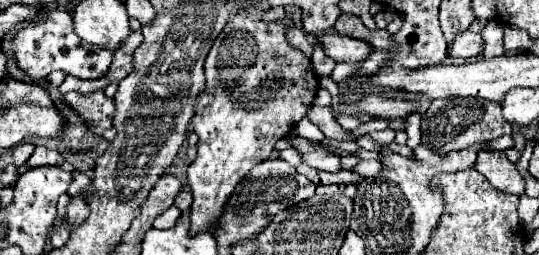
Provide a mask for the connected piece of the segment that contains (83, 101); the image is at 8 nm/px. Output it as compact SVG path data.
M96 91L92 95L80 95L80 93L66 93L62 95L62 101L76 109L80 119L88 125L88 129L94 135L102 135L106 129L112 127L114 117L114 101L108 99L102 91Z

